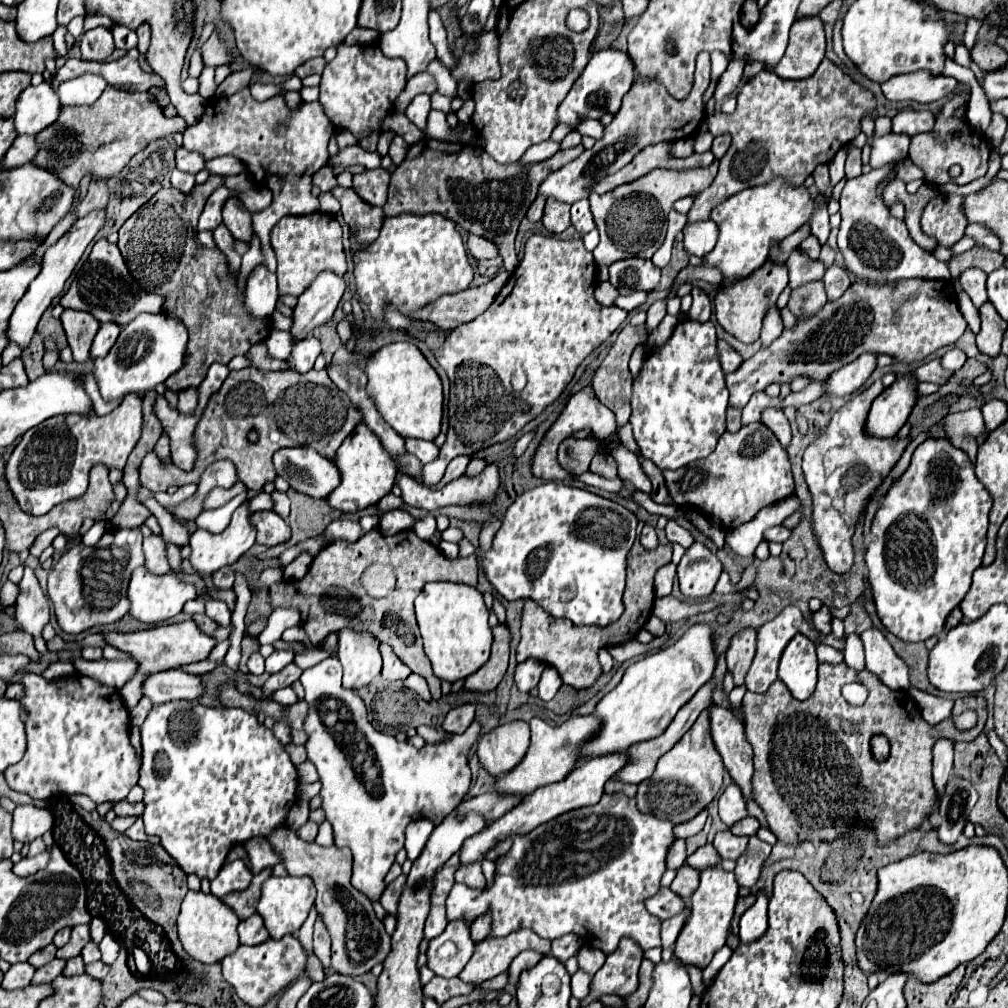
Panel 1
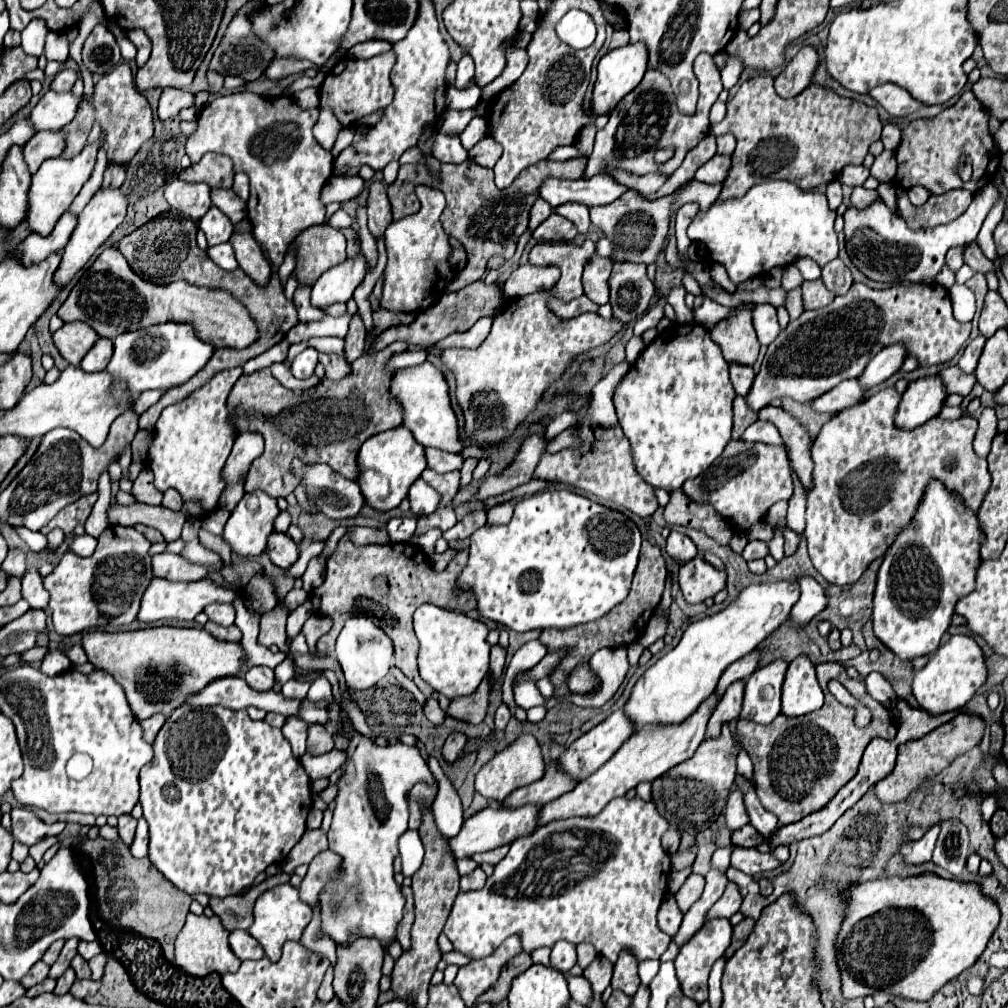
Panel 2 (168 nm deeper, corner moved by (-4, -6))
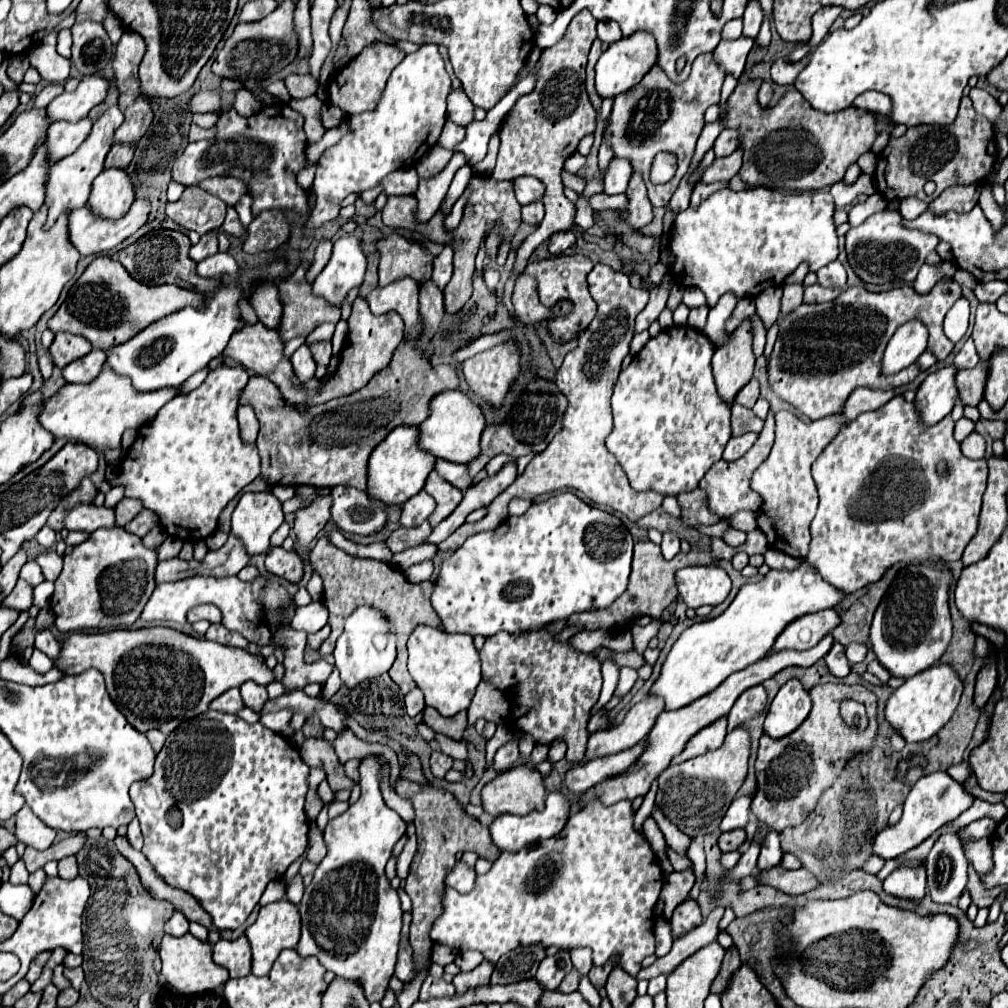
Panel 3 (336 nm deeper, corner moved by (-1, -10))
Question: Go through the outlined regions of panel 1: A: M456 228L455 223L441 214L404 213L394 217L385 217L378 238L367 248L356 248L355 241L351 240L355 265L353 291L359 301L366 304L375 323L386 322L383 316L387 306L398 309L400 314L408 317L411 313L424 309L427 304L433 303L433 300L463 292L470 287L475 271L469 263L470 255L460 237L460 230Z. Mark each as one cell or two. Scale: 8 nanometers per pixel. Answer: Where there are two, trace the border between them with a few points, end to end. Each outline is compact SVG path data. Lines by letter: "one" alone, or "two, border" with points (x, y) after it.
A: one

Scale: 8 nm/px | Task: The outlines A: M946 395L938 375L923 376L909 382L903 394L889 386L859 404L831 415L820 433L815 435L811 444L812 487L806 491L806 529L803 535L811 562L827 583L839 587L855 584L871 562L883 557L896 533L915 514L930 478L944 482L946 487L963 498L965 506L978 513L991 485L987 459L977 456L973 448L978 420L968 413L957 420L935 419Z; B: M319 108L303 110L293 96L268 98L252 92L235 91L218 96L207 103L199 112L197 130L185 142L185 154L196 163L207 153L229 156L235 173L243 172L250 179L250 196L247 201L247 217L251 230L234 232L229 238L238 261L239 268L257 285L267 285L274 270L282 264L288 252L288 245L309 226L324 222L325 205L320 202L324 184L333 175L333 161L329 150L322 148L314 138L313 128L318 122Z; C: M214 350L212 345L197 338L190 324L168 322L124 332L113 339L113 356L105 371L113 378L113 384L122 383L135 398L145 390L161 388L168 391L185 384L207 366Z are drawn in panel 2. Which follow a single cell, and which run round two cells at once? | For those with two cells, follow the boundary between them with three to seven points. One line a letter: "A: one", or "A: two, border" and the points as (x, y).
A: two, border (901, 394), (893, 415), (893, 421), (901, 429), (920, 426), (931, 418), (934, 419)
B: two, border (251, 229), (253, 237), (274, 269)
C: one

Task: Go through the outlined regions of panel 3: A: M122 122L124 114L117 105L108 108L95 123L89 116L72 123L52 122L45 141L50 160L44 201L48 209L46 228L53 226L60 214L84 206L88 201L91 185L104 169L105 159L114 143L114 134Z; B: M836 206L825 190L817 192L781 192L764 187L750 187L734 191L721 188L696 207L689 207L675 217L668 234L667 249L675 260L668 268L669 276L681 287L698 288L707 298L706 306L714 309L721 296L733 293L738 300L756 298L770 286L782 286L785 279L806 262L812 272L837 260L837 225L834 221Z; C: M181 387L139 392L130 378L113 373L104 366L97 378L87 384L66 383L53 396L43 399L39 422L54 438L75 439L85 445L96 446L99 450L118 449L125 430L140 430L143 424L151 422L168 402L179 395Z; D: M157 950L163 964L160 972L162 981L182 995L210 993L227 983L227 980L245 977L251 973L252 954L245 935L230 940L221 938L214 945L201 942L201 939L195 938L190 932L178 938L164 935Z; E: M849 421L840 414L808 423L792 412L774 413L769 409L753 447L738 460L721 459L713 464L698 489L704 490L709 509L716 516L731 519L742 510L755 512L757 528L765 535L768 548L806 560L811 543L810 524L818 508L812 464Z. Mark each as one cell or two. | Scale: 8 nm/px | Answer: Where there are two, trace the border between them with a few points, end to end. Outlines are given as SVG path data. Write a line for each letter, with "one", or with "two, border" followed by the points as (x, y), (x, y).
A: two, border (93, 122), (91, 131), (82, 143), (71, 153), (50, 163)
B: one
C: one
D: two, border (212, 945), (211, 958), (226, 969), (230, 978)
E: two, border (774, 413), (770, 451), (752, 472), (749, 481), (749, 486), (761, 500), (755, 512)

